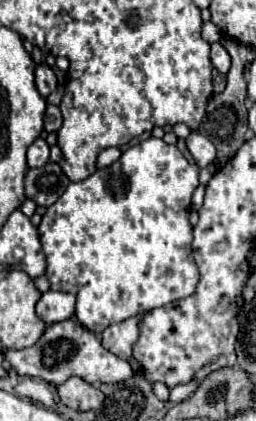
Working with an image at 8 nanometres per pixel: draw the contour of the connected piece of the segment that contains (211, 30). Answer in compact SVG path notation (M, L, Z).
M205 22L203 24L203 40L207 40L209 44L213 44L213 42L219 42L219 38L221 38L221 34L219 34L219 28L213 24L213 22Z

